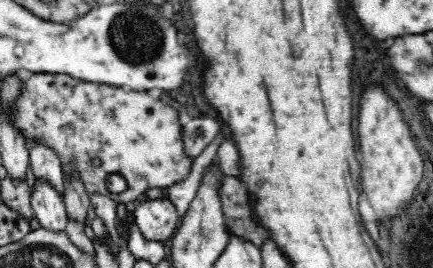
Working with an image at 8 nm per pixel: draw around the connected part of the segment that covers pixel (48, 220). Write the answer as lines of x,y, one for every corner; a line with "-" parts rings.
36,184
31,194
31,207
42,230
65,234
69,219
64,200
48,184

